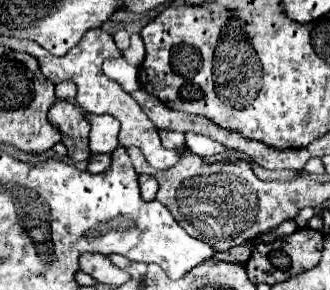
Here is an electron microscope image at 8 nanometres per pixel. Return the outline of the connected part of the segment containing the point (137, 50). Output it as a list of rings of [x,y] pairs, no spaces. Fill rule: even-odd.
[[[139,34],[131,36],[131,46],[129,46],[129,50],[123,52],[123,58],[133,66],[141,66],[143,58],[145,58],[145,46],[143,46],[143,40]]]

